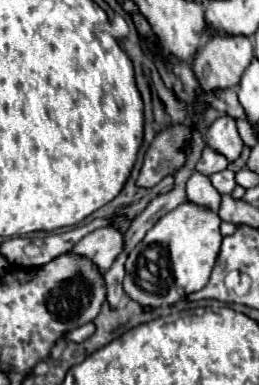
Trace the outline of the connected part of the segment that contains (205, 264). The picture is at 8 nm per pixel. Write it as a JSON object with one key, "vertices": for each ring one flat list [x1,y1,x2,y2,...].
{"vertices":[[182,202,162,216,126,260,126,294,144,306,170,306,206,286,216,264,222,234,220,216,206,206]]}

